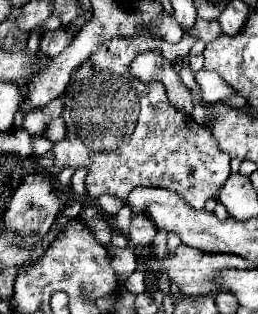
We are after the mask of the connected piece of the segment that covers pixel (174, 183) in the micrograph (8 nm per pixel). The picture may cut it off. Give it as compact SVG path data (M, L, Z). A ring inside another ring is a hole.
M145 31L137 33L137 35L131 37L131 39L113 39L109 45L101 47L99 51L95 51L95 53L83 63L83 67L79 69L79 73L77 73L77 77L75 77L75 83L67 89L67 93L65 93L65 97L63 97L63 119L65 119L65 125L67 125L65 139L63 139L61 143L55 143L55 145L53 145L53 151L51 151L49 155L45 155L45 157L39 159L41 171L45 171L51 179L55 179L55 177L59 175L61 167L65 167L65 165L69 165L69 167L73 167L73 169L85 167L85 169L87 169L85 195L91 197L91 199L97 199L97 197L103 195L103 193L115 195L115 197L119 197L119 199L125 199L127 193L129 193L133 187L163 187L163 189L169 189L169 191L179 193L179 197L183 197L187 203L191 203L193 209L203 209L205 201L211 199L211 197L223 187L225 179L229 177L229 157L227 157L223 151L219 151L215 139L211 139L211 133L207 133L203 125L195 123L189 115L177 111L177 109L169 103L169 99L167 99L167 95L165 95L165 87L163 87L161 83L149 83L149 85L145 85L145 83L141 83L139 79L133 79L133 77L131 77L131 73L129 73L129 63L133 61L133 57L135 57L137 53L143 53L143 51L161 51L161 49L159 49L159 43L153 41L151 35L145 33Z

